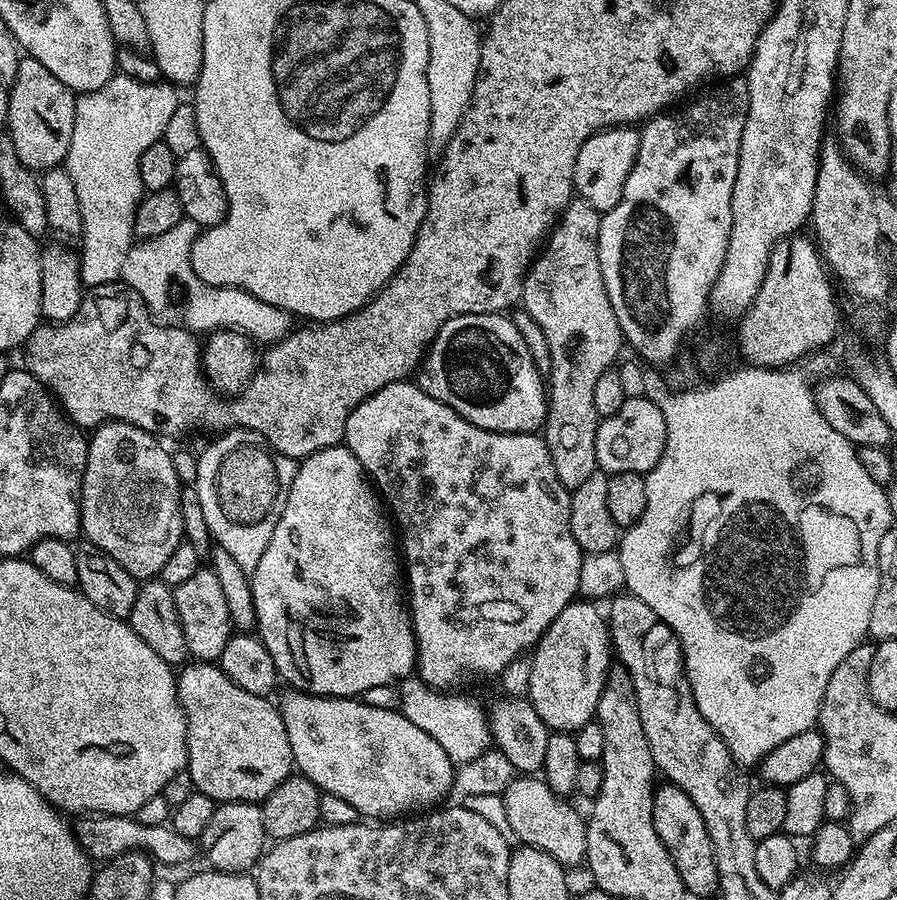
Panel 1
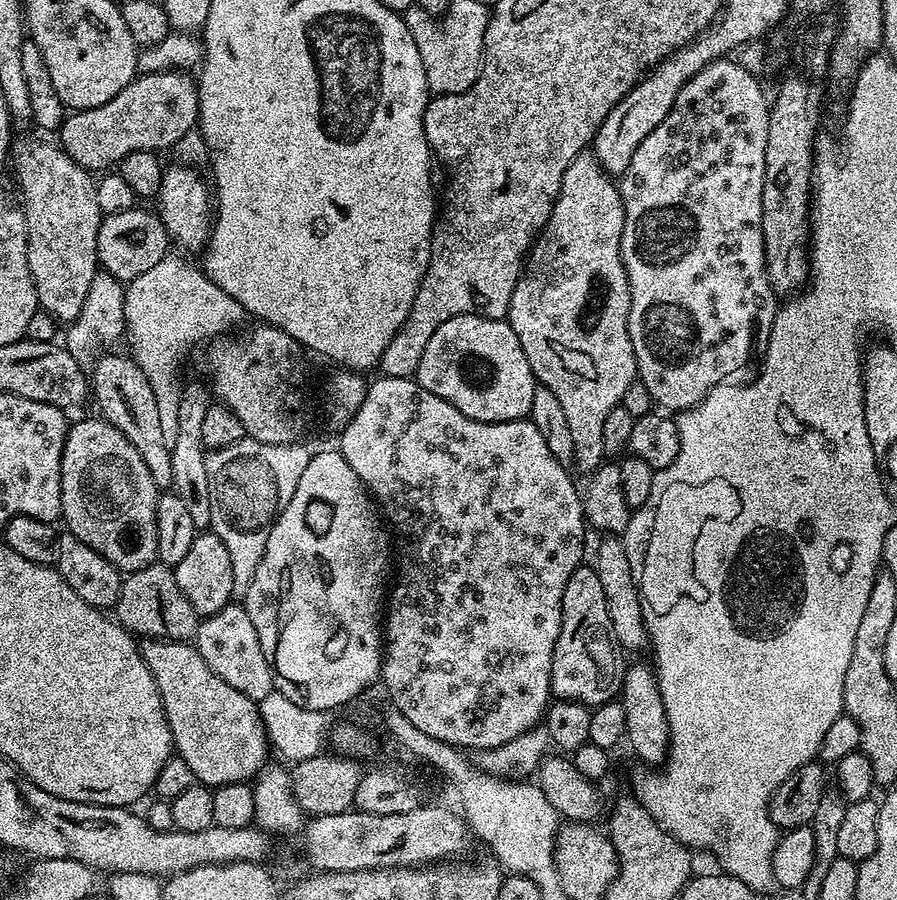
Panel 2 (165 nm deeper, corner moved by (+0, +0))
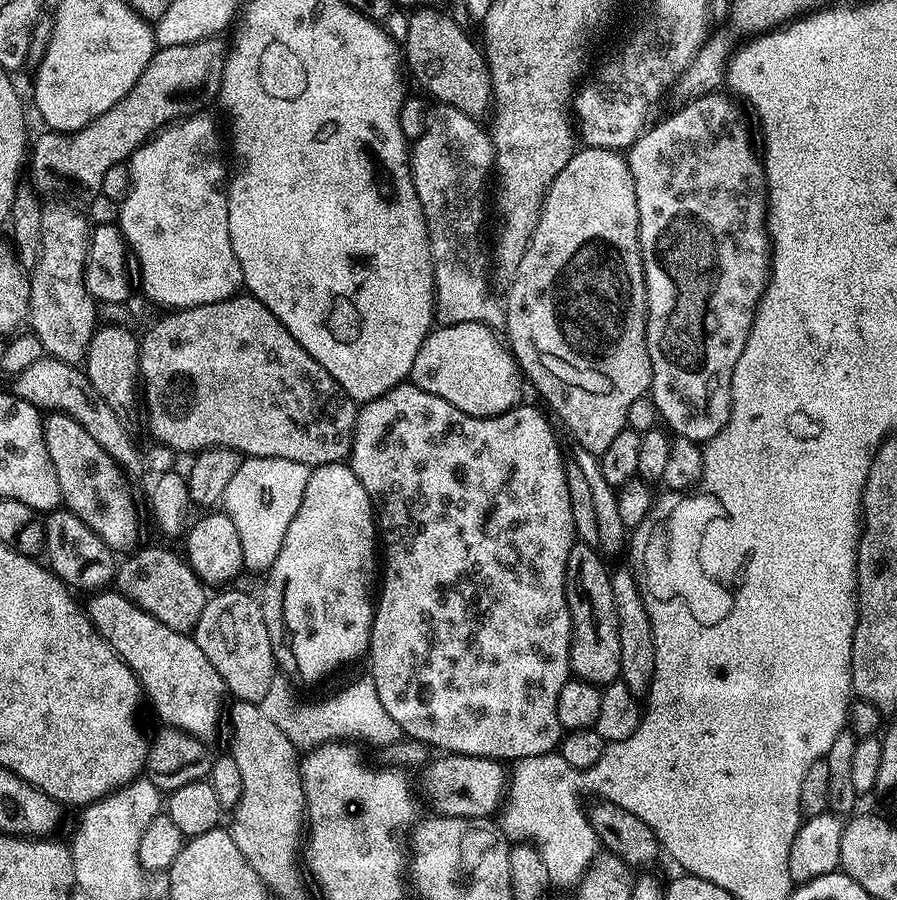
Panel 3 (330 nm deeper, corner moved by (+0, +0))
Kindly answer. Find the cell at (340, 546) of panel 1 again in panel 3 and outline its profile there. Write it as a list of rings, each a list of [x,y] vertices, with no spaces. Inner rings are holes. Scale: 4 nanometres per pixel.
[[[347,463],[327,464],[311,469],[306,482],[306,494],[302,498],[302,506],[298,506],[298,514],[294,522],[290,524],[290,530],[286,530],[286,538],[282,550],[276,556],[276,561],[267,571],[268,585],[264,588],[260,609],[266,622],[266,630],[270,634],[272,652],[276,655],[277,665],[285,673],[301,676],[304,680],[318,680],[336,666],[354,660],[358,656],[363,657],[368,651],[368,639],[372,633],[372,618],[374,615],[374,596],[368,593],[368,587],[375,585],[378,580],[378,520],[374,515],[372,500],[366,494],[362,482],[354,474],[354,470]]]

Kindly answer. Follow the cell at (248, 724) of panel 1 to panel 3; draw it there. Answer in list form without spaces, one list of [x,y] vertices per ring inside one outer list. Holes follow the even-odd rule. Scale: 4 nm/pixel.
[[[100,590],[86,603],[86,611],[96,632],[126,662],[126,666],[139,682],[143,695],[152,708],[164,719],[169,728],[181,728],[202,741],[216,732],[222,722],[220,703],[226,689],[218,670],[210,666],[206,654],[198,650],[191,635],[162,626],[158,618],[146,614],[134,602],[115,590]]]

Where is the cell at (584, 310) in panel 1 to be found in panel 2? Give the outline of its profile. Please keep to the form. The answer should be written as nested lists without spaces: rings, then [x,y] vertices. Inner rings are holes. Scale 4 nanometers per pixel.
[[[585,150],[566,166],[566,174],[562,174],[562,186],[558,190],[558,198],[552,207],[550,218],[544,224],[543,233],[536,237],[536,243],[532,245],[526,263],[520,273],[520,281],[514,286],[514,294],[510,298],[510,310],[506,317],[508,324],[518,334],[518,342],[522,342],[522,350],[530,362],[537,381],[543,387],[558,394],[558,402],[562,402],[562,410],[566,413],[566,422],[570,426],[570,435],[574,441],[575,467],[581,468],[584,474],[591,474],[605,463],[604,447],[602,446],[602,430],[606,423],[606,417],[610,410],[618,407],[622,394],[630,390],[630,386],[637,383],[636,359],[634,358],[634,346],[630,342],[628,333],[628,319],[630,318],[630,282],[626,278],[626,270],[622,262],[622,250],[620,239],[624,229],[624,203],[620,197],[617,181],[602,171],[600,163],[592,155],[591,151]]]

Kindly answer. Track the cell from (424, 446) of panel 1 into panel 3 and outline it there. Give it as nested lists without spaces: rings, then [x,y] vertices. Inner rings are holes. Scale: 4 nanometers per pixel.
[[[411,382],[402,383],[386,394],[367,401],[356,414],[350,466],[372,500],[378,517],[378,540],[382,545],[382,579],[378,584],[380,596],[378,592],[366,661],[372,667],[370,675],[378,690],[379,701],[401,726],[403,735],[420,739],[431,749],[444,754],[515,762],[555,753],[560,742],[562,729],[558,722],[558,694],[562,694],[562,686],[566,686],[572,666],[572,619],[566,602],[564,575],[566,558],[578,537],[574,530],[574,518],[570,514],[570,490],[564,473],[566,457],[560,453],[560,444],[552,429],[553,421],[549,420],[527,402],[521,402],[497,416],[471,416],[458,410],[458,406],[450,406],[446,398],[438,398]]]

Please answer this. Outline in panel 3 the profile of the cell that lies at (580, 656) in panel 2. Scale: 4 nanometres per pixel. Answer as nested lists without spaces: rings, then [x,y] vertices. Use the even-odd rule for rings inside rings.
[[[573,544],[570,554],[566,558],[566,574],[564,575],[564,589],[566,602],[572,619],[572,645],[570,646],[571,671],[579,679],[590,684],[603,686],[613,684],[620,679],[620,655],[618,654],[618,614],[614,606],[614,590],[609,565],[604,565],[605,557],[591,544]]]

